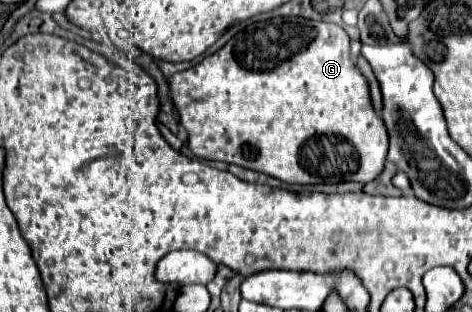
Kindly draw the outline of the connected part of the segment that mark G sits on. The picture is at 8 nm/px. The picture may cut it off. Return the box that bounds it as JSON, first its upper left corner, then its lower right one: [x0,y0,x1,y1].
[169,17,389,183]

